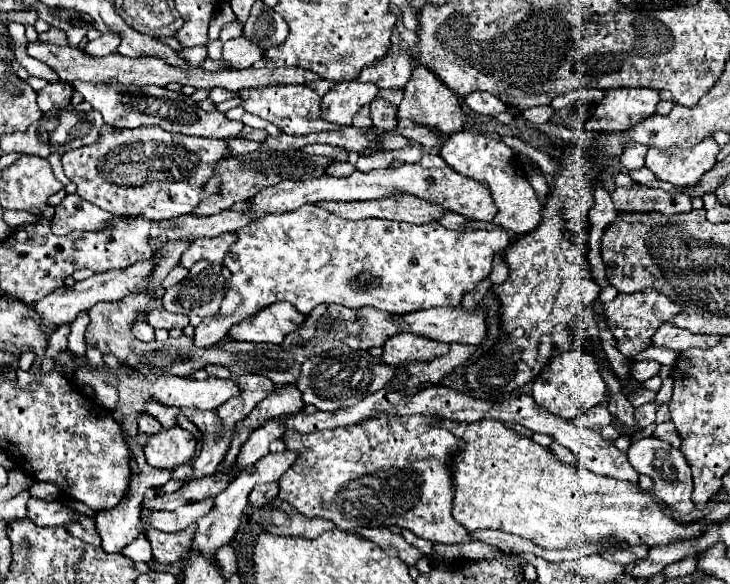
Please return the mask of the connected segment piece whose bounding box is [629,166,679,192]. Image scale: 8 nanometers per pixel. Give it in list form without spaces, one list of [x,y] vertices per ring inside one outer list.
[[[645,166],[639,168],[639,170],[631,170],[629,176],[631,176],[635,182],[647,184],[647,186],[651,186],[651,188],[661,188],[661,190],[665,190],[665,192],[677,192],[677,190],[679,190],[679,186],[671,186],[671,184],[667,184],[667,182],[659,182],[659,178],[655,178],[655,176],[651,174],[651,170],[647,170]]]

